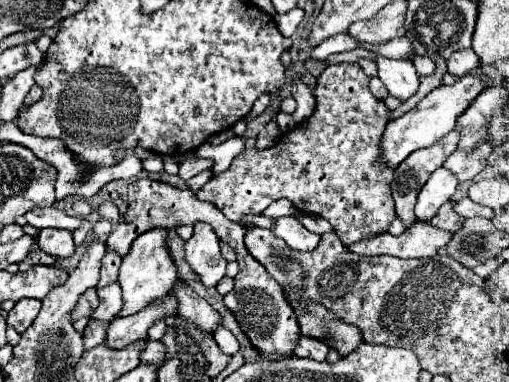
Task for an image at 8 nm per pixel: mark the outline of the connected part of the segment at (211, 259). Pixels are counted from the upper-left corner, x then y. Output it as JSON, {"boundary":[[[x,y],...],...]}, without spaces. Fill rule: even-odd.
{"boundary":[[[204,222],[194,226],[194,236],[184,244],[184,258],[206,288],[216,286],[226,276],[226,260],[220,254],[220,238],[212,226]]]}

